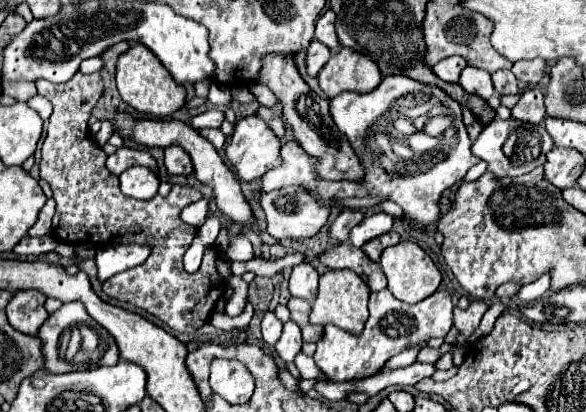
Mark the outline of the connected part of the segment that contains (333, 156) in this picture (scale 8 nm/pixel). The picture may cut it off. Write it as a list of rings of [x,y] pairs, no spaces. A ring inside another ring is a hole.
[[[268,53],[262,57],[262,69],[258,77],[260,85],[266,85],[276,99],[282,103],[282,117],[286,125],[292,129],[294,139],[300,141],[300,145],[306,149],[306,153],[312,153],[316,159],[320,159],[320,175],[328,179],[360,179],[362,169],[360,169],[360,159],[356,157],[354,149],[348,145],[346,137],[336,129],[332,123],[332,117],[328,113],[328,99],[314,97],[312,89],[308,83],[300,77],[294,55],[278,55],[278,53]],[[322,129],[330,129],[332,139],[326,139],[322,135]]]

